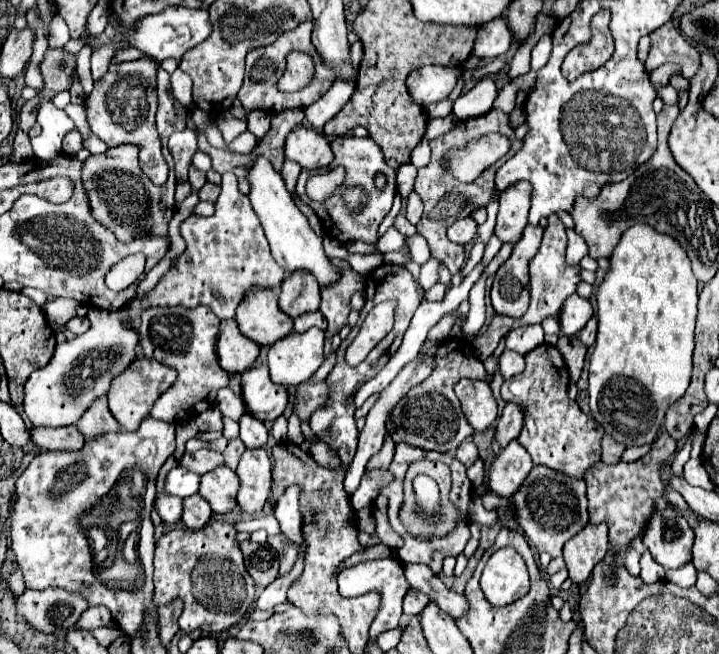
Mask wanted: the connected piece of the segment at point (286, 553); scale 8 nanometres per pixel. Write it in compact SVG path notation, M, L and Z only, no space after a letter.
M275 535L275 537L269 537L267 543L277 551L277 557L279 557L279 575L277 577L283 577L287 575L293 565L295 565L295 557L297 557L297 551L287 543L287 539L283 539L281 535Z

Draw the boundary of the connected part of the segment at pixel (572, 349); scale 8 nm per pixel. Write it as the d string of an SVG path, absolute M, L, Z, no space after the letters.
M559 337L557 345L559 353L563 355L567 367L569 367L569 373L571 373L571 383L577 383L579 375L581 375L581 369L583 369L583 359L585 359L585 353L587 353L587 345L583 345L579 339L575 337Z

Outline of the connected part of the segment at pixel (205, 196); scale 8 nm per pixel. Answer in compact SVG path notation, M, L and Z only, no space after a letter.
M205 183L201 189L199 189L199 199L201 201L217 201L217 197L219 197L219 191L221 191L221 187L219 185L213 185L213 183Z

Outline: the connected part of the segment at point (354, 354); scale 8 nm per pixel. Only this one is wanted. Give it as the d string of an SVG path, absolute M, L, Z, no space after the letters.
M379 303L371 309L367 315L363 327L359 329L359 335L355 341L347 347L347 363L359 365L365 355L391 331L393 327L393 303Z

